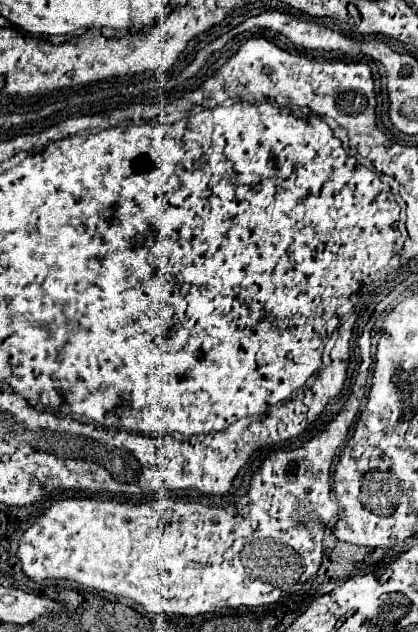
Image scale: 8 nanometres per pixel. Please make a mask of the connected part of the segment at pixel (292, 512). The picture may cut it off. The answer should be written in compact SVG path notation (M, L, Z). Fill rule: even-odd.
M365 327L363 336L359 338L359 350L361 350L361 368L359 368L359 376L357 382L353 386L353 394L349 396L345 408L335 416L335 420L327 426L327 430L323 434L319 434L317 438L313 438L311 442L307 442L303 448L299 450L277 450L273 452L265 464L259 468L259 472L253 476L251 482L251 490L237 500L235 504L229 504L225 508L209 508L209 506L199 506L199 504L189 504L189 502L179 502L179 500L155 500L149 504L119 504L119 502L97 502L91 498L71 498L71 500L59 500L55 502L23 536L19 542L19 550L17 550L17 558L21 560L23 572L31 578L31 580L45 580L45 578L65 578L65 580L75 580L83 586L95 588L95 590L105 590L105 592L113 592L125 598L135 600L137 604L141 604L147 612L163 612L163 614L183 614L183 616L197 616L200 614L217 613L222 608L239 608L239 606L265 606L277 602L281 596L290 594L298 590L301 585L319 570L321 566L321 558L323 558L323 538L325 538L325 528L329 524L331 518L335 518L337 514L337 506L331 498L331 464L333 458L339 450L339 446L343 444L359 414L359 406L361 400L365 398L365 386L367 386L367 372L369 366L372 365L371 358L371 336L370 329ZM169 510L169 524L163 526L163 518L165 512ZM287 546L291 546L295 552L289 552Z

